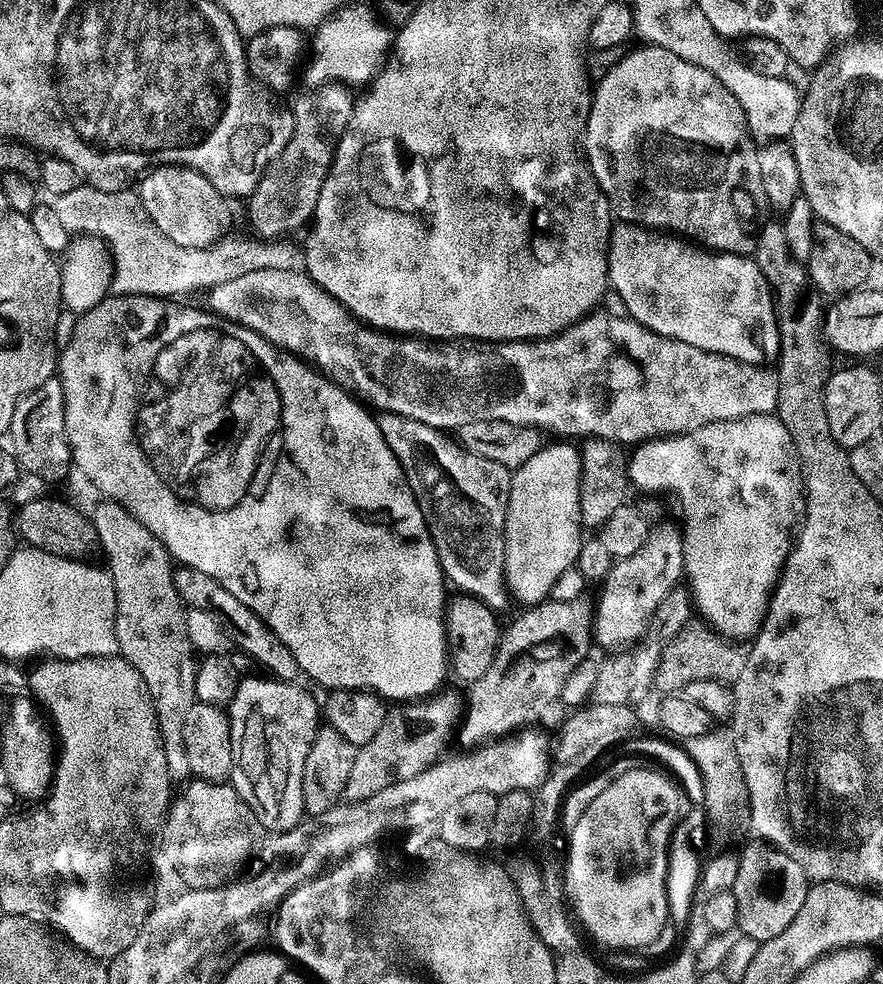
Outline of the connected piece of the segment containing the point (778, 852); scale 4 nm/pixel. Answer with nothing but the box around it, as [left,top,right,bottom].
[730,838,810,942]

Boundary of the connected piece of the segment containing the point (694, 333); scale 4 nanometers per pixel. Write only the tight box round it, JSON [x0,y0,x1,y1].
[608,222,780,366]

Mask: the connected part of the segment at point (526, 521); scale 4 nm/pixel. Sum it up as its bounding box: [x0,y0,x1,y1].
[504,442,582,606]

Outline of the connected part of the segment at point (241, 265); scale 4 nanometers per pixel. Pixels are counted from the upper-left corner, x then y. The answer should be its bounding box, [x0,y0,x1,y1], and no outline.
[54,186,304,298]

